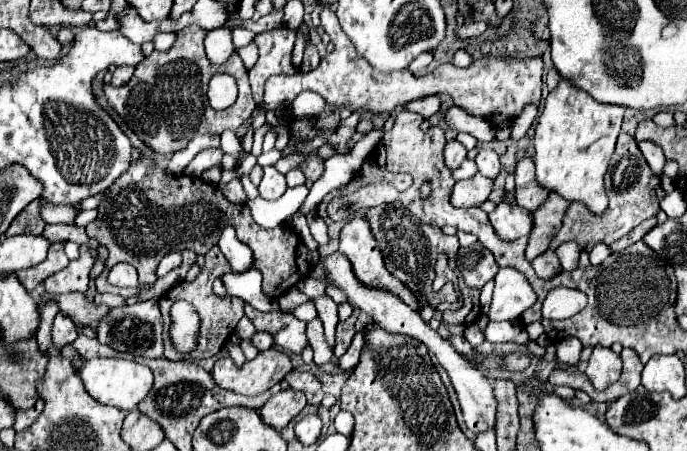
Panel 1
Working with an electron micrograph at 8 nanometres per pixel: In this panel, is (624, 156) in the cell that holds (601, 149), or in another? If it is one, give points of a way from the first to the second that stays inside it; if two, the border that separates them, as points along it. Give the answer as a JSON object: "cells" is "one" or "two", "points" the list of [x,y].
{"cells":"two","points":[[607,208],[609,206],[609,198],[605,191],[606,174],[621,131]]}

